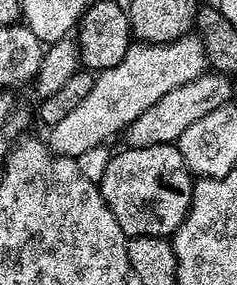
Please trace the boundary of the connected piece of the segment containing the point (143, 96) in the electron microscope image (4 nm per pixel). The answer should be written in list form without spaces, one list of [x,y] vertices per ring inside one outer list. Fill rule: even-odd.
[[[188,35],[167,45],[133,43],[125,59],[116,68],[102,70],[85,99],[73,107],[60,123],[50,126],[48,148],[52,154],[77,158],[90,147],[102,145],[113,133],[126,130],[133,119],[148,110],[162,95],[191,82],[202,74],[207,65],[206,50],[198,36]]]

